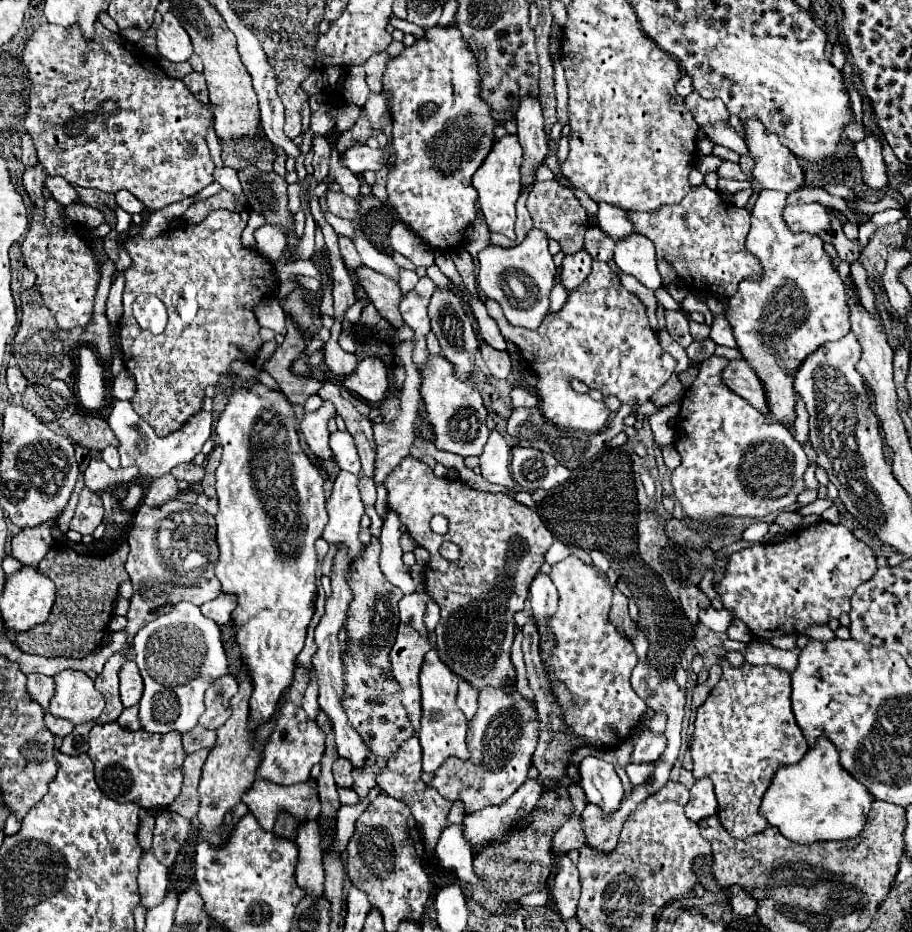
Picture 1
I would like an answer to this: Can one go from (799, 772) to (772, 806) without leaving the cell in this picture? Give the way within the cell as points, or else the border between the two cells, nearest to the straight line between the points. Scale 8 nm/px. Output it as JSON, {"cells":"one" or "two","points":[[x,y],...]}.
{"cells":"one","points":[[784,792]]}

